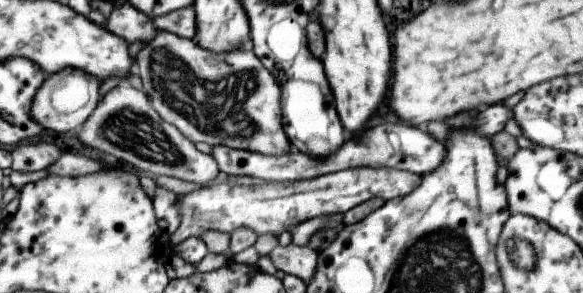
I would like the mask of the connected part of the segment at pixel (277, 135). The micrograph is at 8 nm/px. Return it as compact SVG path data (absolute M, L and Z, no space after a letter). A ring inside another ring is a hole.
M156 28L155 35L153 39L145 44L143 48L136 54L135 57L136 66L135 72L139 77L141 84L143 85L142 92L145 94L146 98L149 100L151 107L160 118L163 118L165 122L173 124L174 128L177 128L187 140L191 143L193 142L207 142L208 145L213 147L215 145L227 146L231 149L242 149L243 151L252 151L261 155L274 155L280 156L291 152L292 149L288 144L287 138L282 130L281 112L280 107L277 104L277 98L280 98L279 86L274 82L274 79L267 73L267 70L259 63L259 60L253 55L250 47L237 48L229 53L211 53L206 49L200 48L193 40L183 39L173 34L159 31Z

